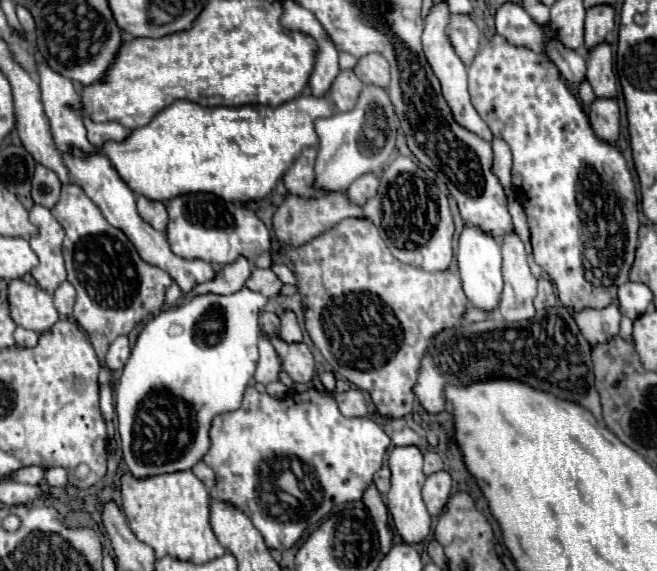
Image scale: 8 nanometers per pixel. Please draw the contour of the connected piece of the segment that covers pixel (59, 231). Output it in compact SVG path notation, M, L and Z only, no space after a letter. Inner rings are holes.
M38 204L30 210L30 220L38 228L38 236L30 238L30 246L36 252L40 264L32 270L32 276L46 292L54 292L60 282L66 280L66 268L62 258L62 240L64 228L50 214L48 208L40 208Z

